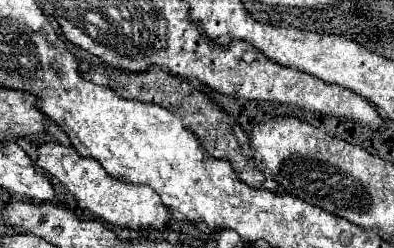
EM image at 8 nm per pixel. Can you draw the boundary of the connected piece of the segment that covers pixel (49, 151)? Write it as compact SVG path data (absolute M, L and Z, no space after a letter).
M44 143L38 147L38 165L54 175L58 181L66 185L66 189L76 197L78 207L90 211L94 217L108 225L116 227L128 227L128 229L142 229L142 227L152 227L152 229L164 229L170 211L168 207L158 199L158 195L144 185L128 185L120 179L114 179L106 175L106 171L96 163L94 159L78 155L74 149L66 149L60 143Z

